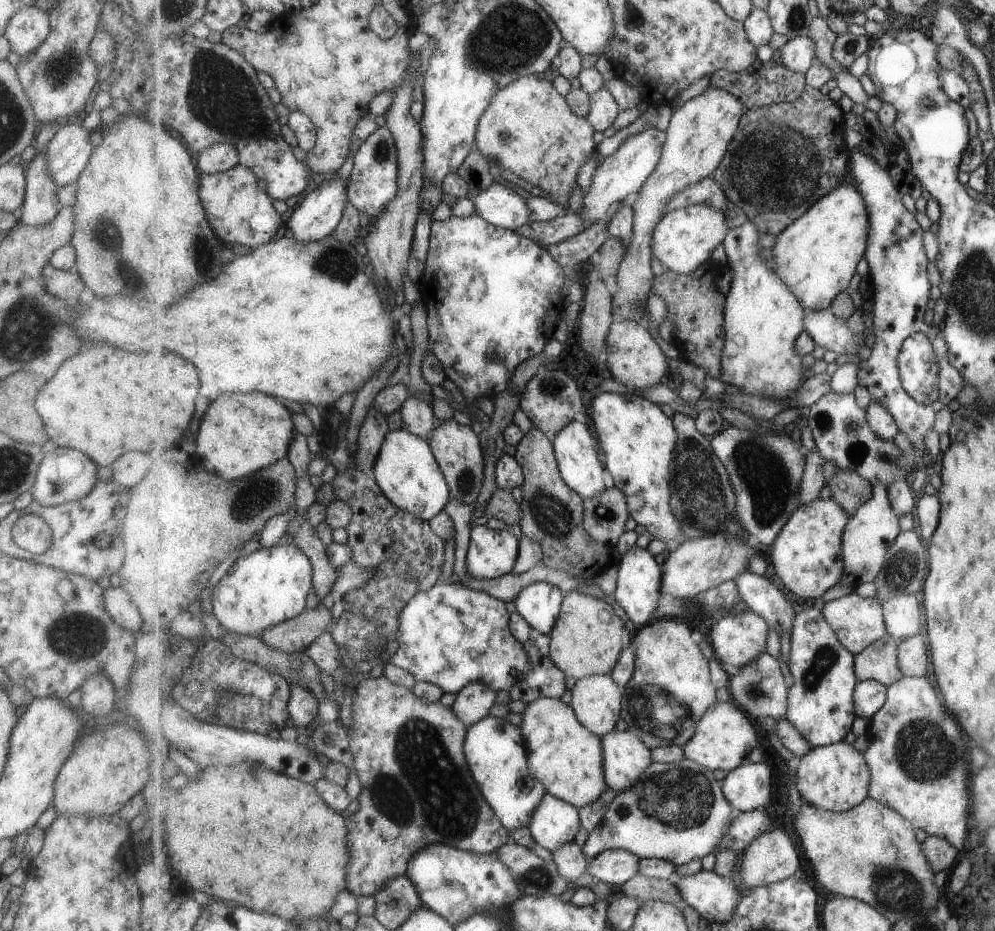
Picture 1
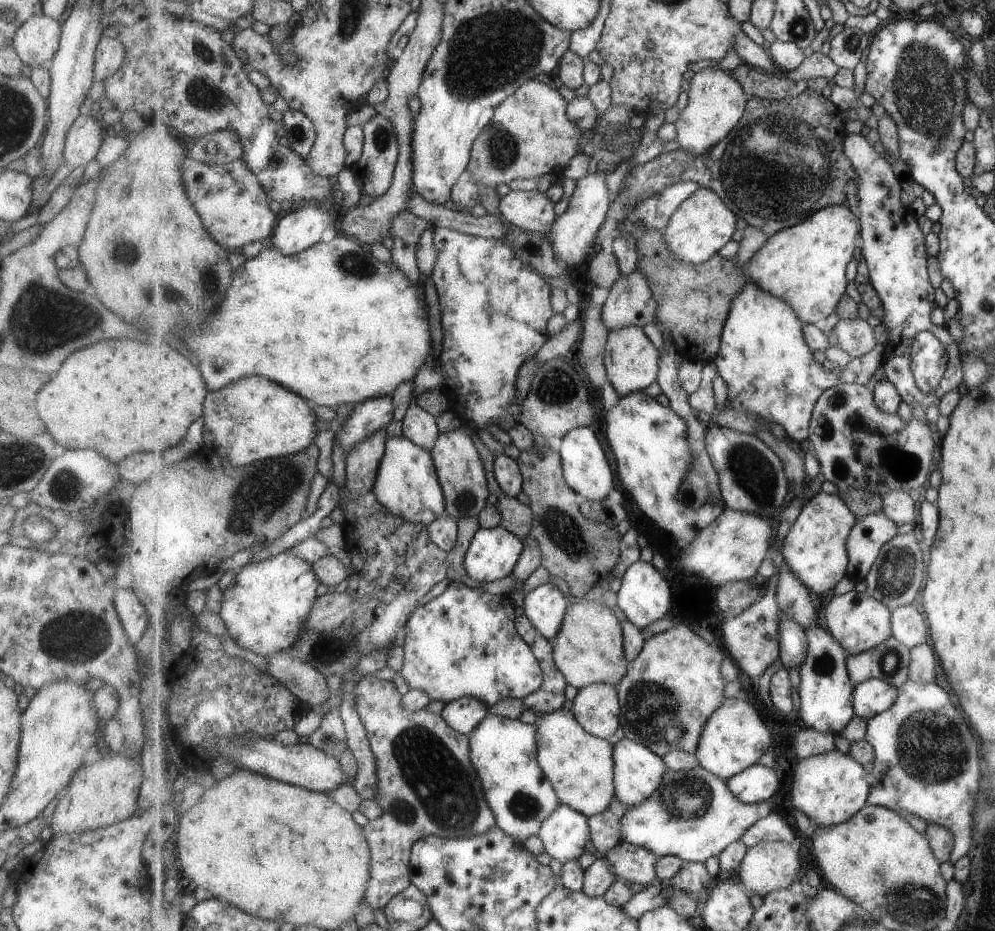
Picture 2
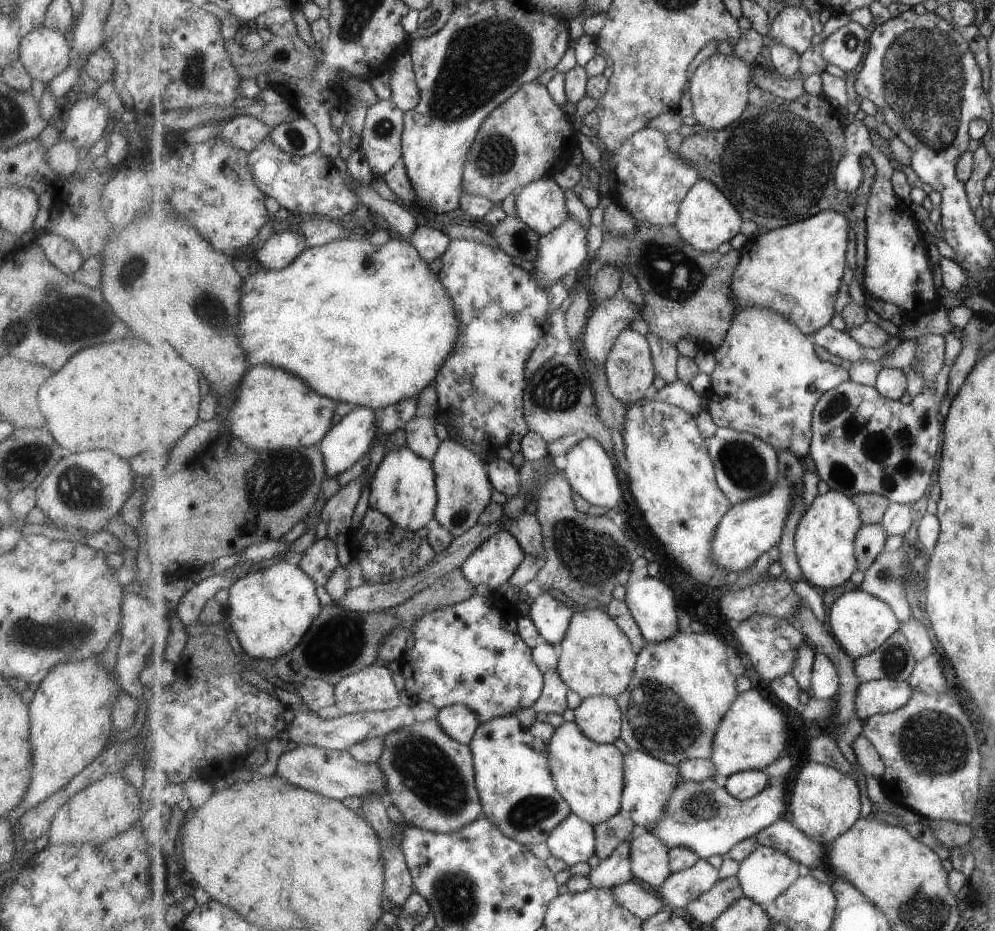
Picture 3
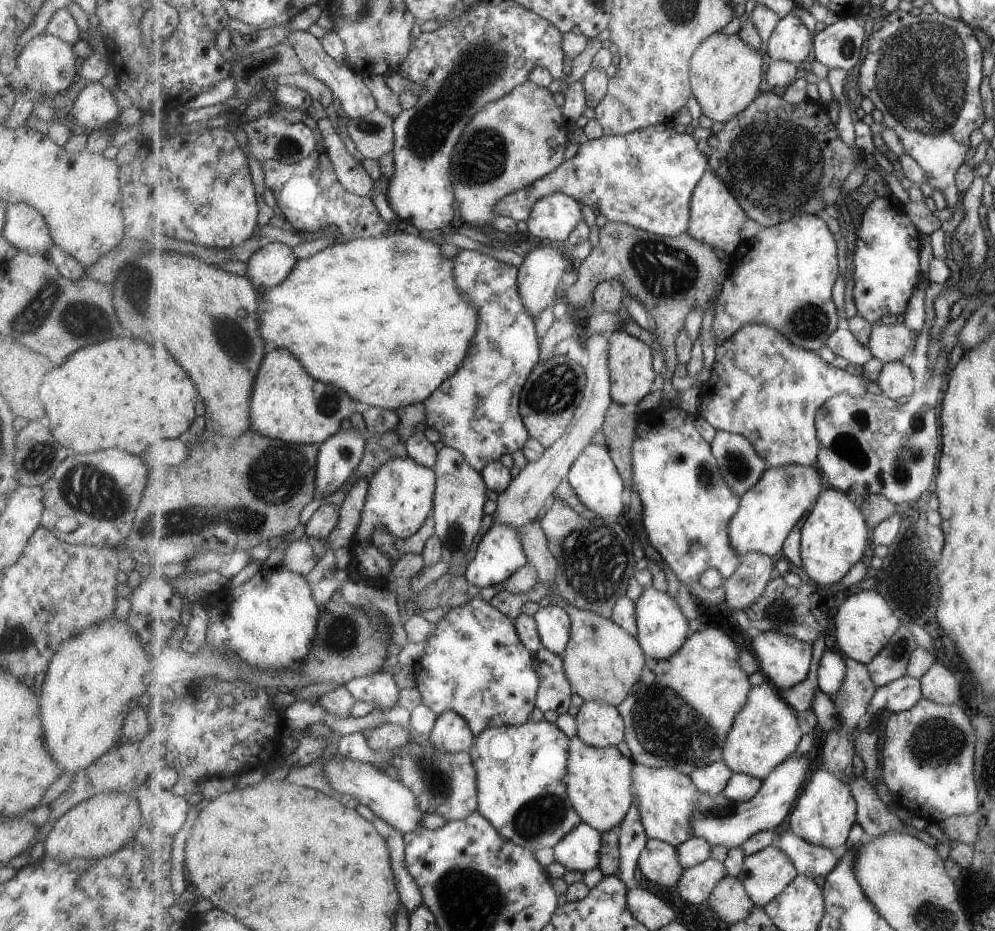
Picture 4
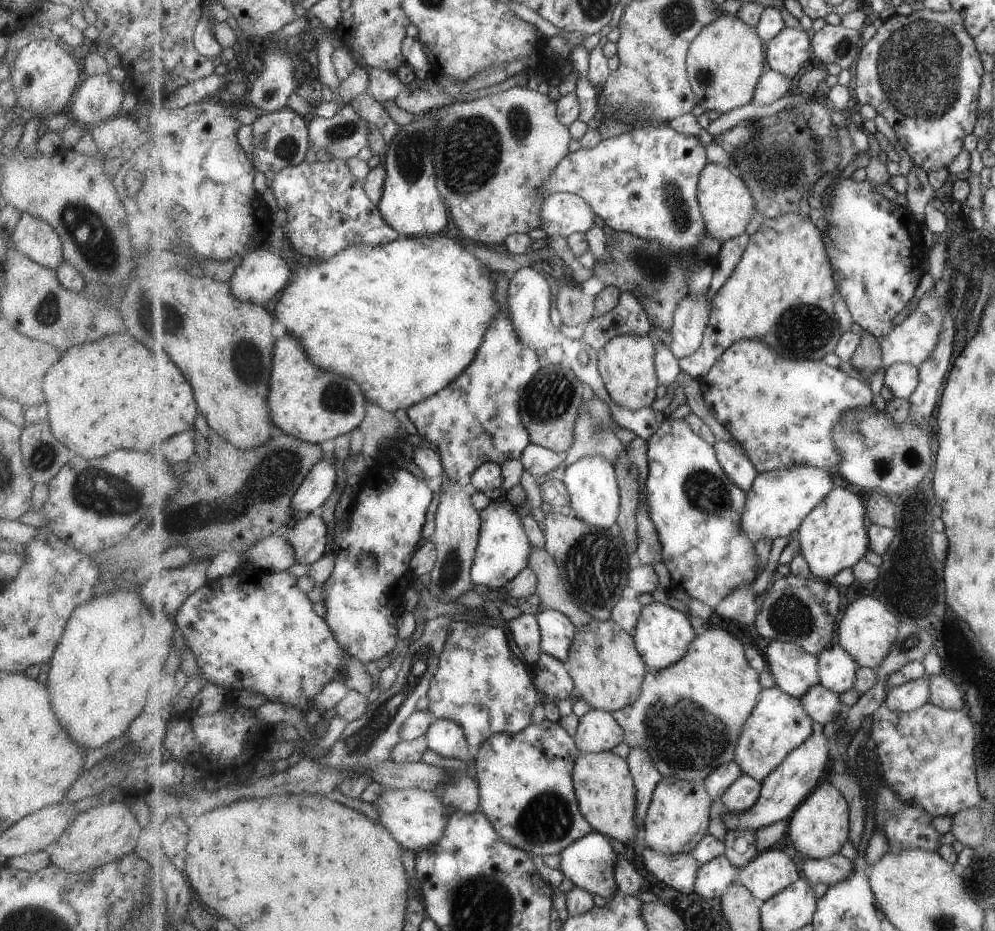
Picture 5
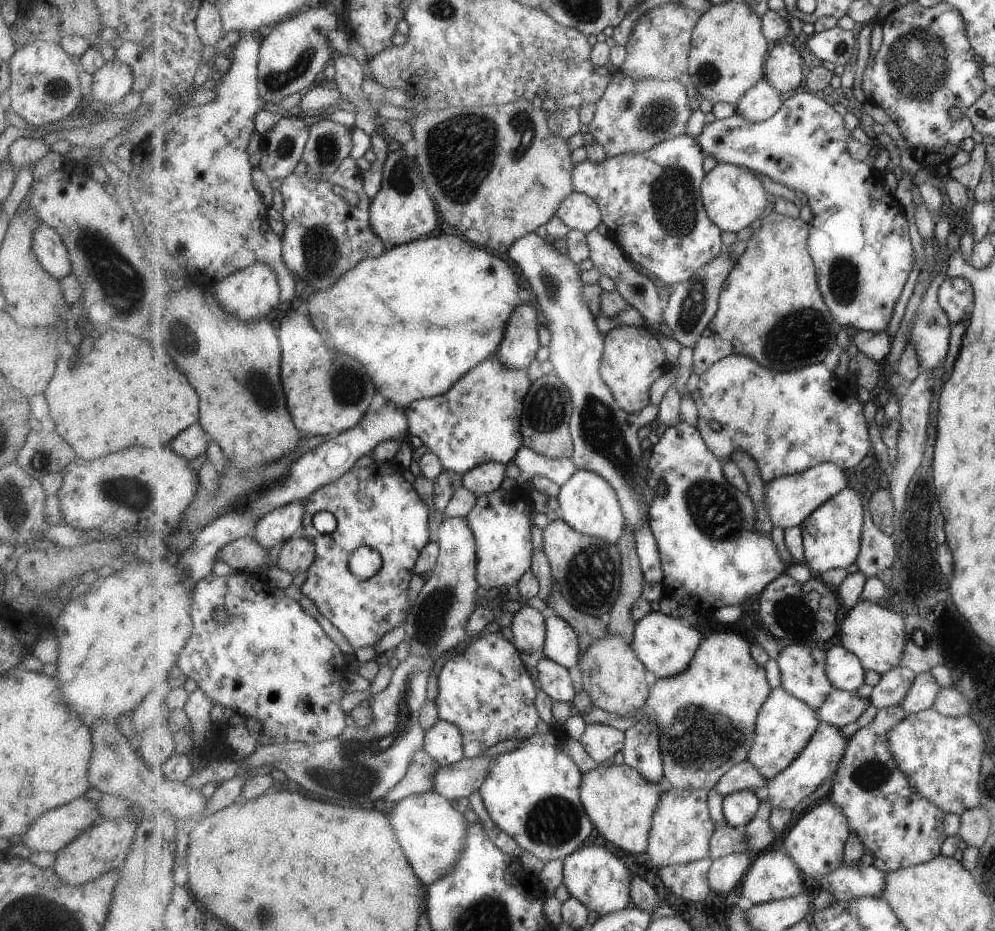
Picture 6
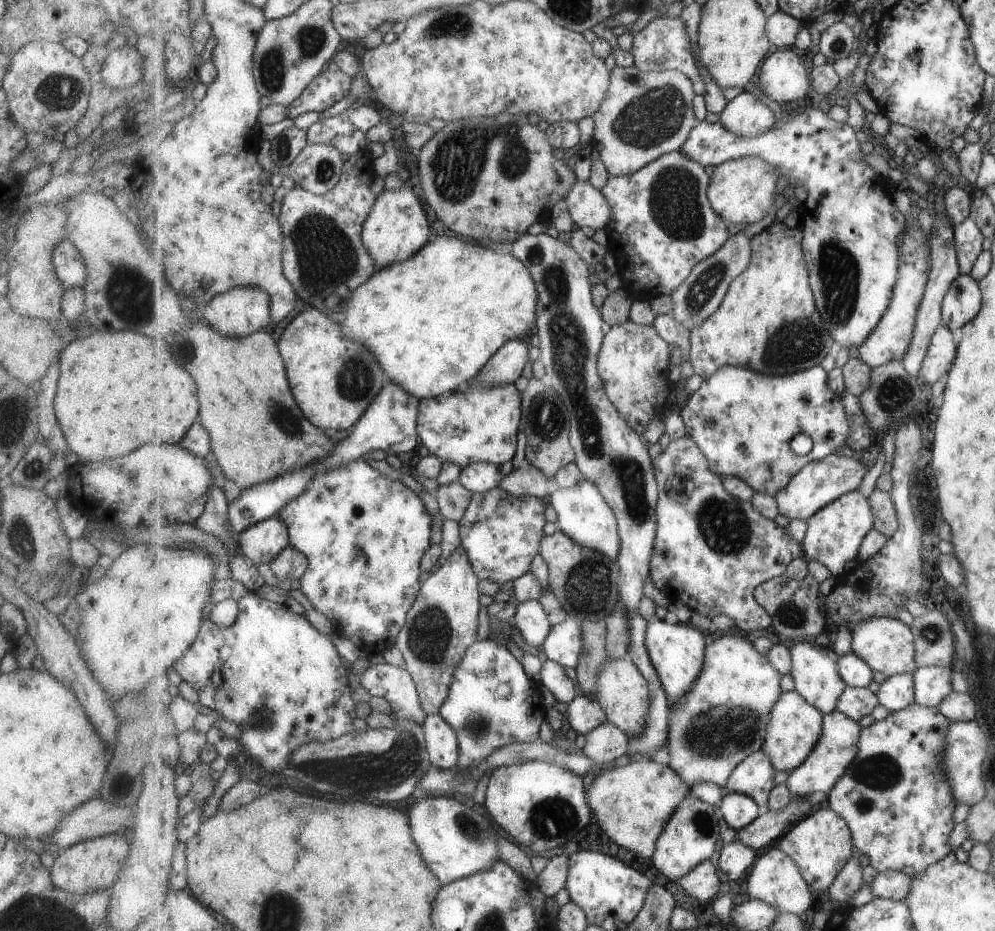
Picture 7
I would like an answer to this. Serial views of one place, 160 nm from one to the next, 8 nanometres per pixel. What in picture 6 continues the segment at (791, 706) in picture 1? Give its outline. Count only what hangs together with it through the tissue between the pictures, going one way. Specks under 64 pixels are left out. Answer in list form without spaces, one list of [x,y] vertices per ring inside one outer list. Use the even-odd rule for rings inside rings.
[[[843,644],[832,647],[827,652],[828,675],[837,689],[856,691],[866,684],[867,669],[862,660],[847,650]]]

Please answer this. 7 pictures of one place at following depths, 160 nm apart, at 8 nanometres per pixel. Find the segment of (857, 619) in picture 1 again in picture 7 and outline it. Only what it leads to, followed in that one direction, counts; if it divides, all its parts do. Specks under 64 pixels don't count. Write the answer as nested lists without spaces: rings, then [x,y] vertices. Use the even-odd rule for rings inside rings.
[[[873,617],[859,623],[852,630],[852,652],[865,659],[874,671],[892,677],[901,673],[914,673],[916,662],[916,635],[912,627],[906,626],[899,619]]]

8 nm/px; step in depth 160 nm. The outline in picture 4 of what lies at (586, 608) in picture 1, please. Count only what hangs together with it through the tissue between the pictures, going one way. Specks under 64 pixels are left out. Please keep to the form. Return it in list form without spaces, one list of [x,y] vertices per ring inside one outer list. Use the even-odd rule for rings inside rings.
[[[551,592],[548,597],[550,605],[564,608],[572,618],[571,638],[563,658],[573,692],[584,701],[603,701],[618,708],[641,680],[648,659],[638,637],[611,618],[570,605],[561,595]]]

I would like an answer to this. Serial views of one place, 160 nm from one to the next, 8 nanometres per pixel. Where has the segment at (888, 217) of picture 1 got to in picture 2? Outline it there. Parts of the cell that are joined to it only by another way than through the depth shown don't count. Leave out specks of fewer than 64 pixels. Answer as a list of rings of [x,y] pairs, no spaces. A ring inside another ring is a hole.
[[[849,133],[844,142],[845,154],[851,159],[858,174],[858,195],[860,205],[858,215],[861,222],[860,246],[861,254],[869,268],[869,280],[879,296],[885,316],[883,325],[889,330],[886,358],[883,364],[885,379],[898,386],[902,400],[911,406],[924,409],[931,405],[939,405],[940,400],[951,389],[957,389],[961,380],[961,360],[957,341],[944,325],[935,326],[931,320],[933,310],[937,308],[935,288],[927,270],[928,253],[917,216],[911,207],[903,206],[902,182],[893,165],[879,154],[878,150],[860,133]],[[923,331],[935,334],[945,345],[949,362],[943,380],[933,392],[925,392],[919,388],[912,371],[912,350],[916,336]]]

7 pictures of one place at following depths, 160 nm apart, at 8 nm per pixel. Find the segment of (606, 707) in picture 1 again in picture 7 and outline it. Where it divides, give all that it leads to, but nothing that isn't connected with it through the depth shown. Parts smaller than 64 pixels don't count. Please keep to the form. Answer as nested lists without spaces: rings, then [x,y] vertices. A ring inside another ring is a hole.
[[[611,721],[594,728],[585,738],[584,753],[599,764],[611,763],[629,752],[630,736]]]

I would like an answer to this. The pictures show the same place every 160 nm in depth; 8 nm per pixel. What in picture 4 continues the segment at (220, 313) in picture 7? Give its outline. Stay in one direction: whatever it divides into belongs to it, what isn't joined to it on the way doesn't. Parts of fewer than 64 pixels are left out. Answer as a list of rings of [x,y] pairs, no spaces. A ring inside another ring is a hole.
[[[273,241],[257,250],[247,261],[245,277],[257,288],[279,286],[298,263],[292,246]]]

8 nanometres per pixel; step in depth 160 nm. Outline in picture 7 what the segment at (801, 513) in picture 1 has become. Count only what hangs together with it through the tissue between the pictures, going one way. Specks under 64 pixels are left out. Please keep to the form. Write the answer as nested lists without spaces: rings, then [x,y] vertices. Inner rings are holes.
[[[859,489],[840,496],[837,500],[824,506],[809,520],[807,534],[803,539],[803,555],[808,560],[816,559],[827,566],[831,574],[840,577],[845,572],[845,564],[859,556],[865,536],[875,528],[874,512],[869,498],[865,498]]]

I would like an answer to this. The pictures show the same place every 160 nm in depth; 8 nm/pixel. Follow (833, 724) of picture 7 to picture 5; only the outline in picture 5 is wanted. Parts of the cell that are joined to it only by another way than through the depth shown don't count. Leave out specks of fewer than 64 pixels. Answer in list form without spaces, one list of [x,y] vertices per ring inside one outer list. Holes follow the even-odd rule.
[[[813,722],[812,736],[799,745],[763,782],[758,801],[745,812],[733,813],[724,809],[725,824],[728,829],[747,826],[754,832],[767,825],[788,819],[796,812],[797,807],[821,784],[828,766],[831,764],[831,748],[825,736],[825,725]]]

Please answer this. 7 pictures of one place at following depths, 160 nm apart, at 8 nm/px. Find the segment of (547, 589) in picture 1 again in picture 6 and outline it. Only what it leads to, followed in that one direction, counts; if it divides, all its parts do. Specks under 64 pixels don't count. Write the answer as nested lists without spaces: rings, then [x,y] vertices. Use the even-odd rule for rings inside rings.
[[[557,614],[546,620],[547,634],[544,656],[571,668],[580,664],[580,638],[577,631],[564,618]]]

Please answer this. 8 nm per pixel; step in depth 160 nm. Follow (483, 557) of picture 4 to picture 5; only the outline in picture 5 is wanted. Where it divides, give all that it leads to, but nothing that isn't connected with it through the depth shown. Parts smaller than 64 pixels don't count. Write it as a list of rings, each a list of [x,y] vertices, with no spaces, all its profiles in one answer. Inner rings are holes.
[[[491,499],[490,503],[480,510],[482,527],[476,557],[472,566],[474,584],[484,584],[490,588],[505,588],[524,568],[530,566],[533,541],[516,507],[509,500]]]

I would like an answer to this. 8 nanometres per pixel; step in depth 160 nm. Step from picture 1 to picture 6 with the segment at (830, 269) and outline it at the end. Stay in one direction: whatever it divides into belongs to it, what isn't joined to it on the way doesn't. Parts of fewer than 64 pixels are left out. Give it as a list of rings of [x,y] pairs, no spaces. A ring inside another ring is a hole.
[[[770,210],[767,216],[763,219],[761,228],[751,234],[748,241],[747,250],[742,254],[738,260],[736,267],[731,271],[729,278],[725,281],[723,292],[719,299],[719,310],[715,315],[715,318],[711,321],[711,324],[705,329],[705,332],[701,335],[701,338],[697,341],[694,348],[694,372],[698,375],[707,373],[716,362],[723,360],[725,357],[732,355],[733,353],[738,355],[749,354],[753,358],[757,358],[757,362],[763,366],[769,367],[776,371],[792,371],[798,368],[806,367],[815,363],[822,363],[831,351],[837,350],[837,334],[841,330],[842,325],[836,321],[832,310],[828,307],[828,304],[821,294],[821,288],[819,288],[819,276],[817,276],[817,268],[815,268],[814,258],[810,253],[808,247],[809,233],[811,233],[812,226],[803,220],[794,219],[793,217],[783,216],[777,213],[775,210]]]

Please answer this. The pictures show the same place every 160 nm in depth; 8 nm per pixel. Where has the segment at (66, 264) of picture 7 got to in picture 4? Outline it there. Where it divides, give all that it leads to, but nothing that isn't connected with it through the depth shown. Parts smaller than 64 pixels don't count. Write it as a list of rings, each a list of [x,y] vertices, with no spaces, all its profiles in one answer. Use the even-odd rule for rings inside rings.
[[[9,203],[2,230],[5,240],[19,251],[45,254],[52,245],[45,219],[27,203]]]

